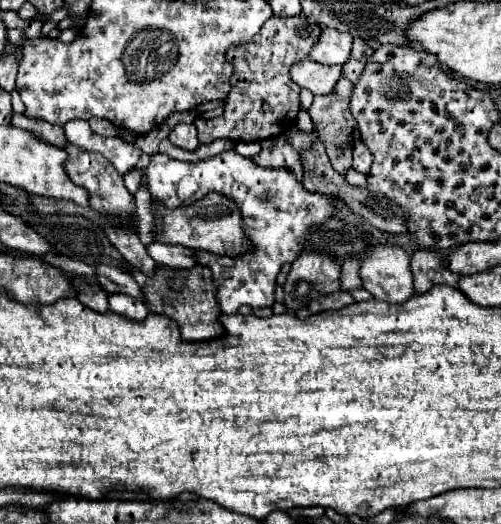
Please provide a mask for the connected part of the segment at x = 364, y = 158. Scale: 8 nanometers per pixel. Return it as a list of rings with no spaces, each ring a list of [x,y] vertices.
[[[356,142],[356,146],[354,146],[354,160],[352,160],[352,168],[354,168],[356,172],[368,174],[370,166],[372,166],[372,154],[370,154],[370,150],[366,148],[366,144]]]

